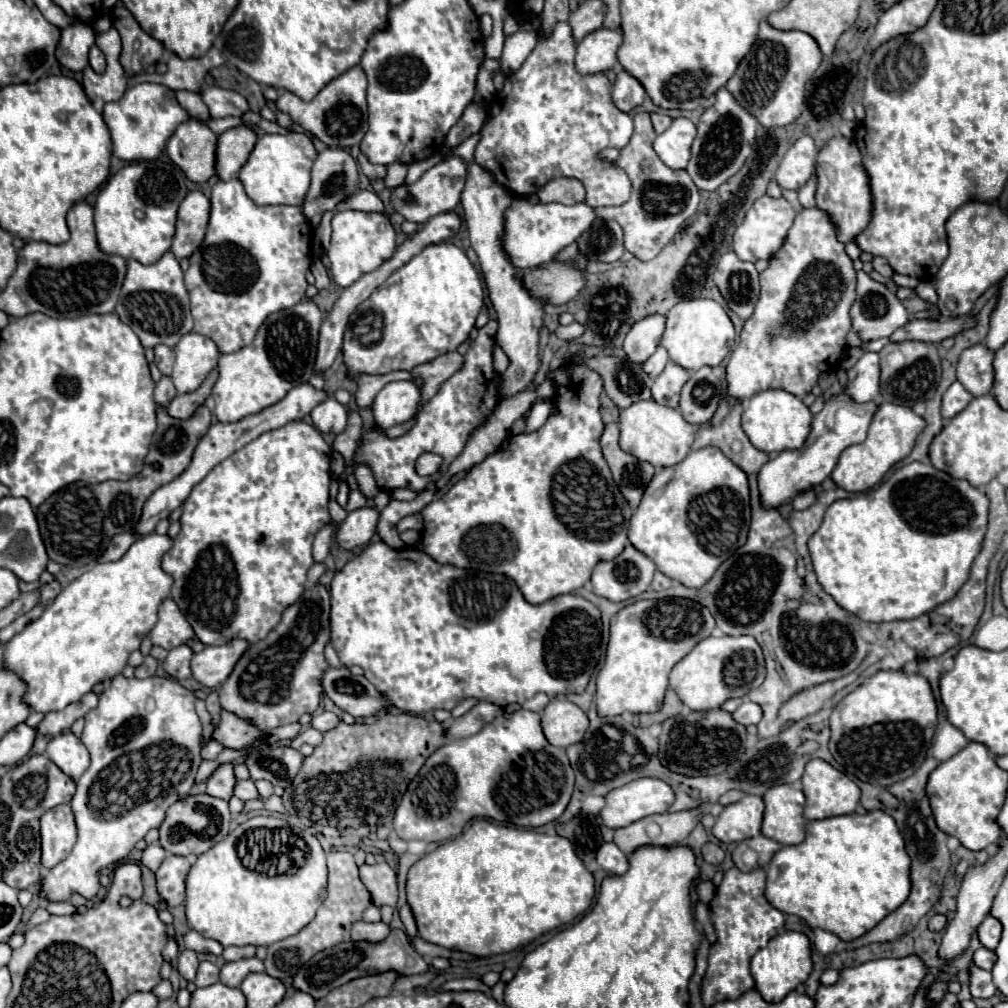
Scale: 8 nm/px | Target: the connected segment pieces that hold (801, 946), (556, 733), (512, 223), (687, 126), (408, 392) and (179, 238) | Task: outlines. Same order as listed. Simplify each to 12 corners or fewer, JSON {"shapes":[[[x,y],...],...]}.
{"shapes":[[[787,930],[751,958],[755,988],[781,1002],[813,970],[811,942]],[[555,698],[541,712],[553,746],[583,740],[589,718],[577,704]],[[585,202],[505,210],[501,246],[519,270],[557,256],[595,220]],[[677,118],[655,138],[657,156],[673,170],[685,168],[697,128]],[[413,380],[389,382],[373,400],[379,428],[409,422],[421,400]],[[199,190],[183,198],[171,252],[189,258],[203,242],[211,202]]]}

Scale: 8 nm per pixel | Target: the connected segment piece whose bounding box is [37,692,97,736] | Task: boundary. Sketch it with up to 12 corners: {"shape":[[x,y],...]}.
{"shape":[[95,692],[79,702],[49,712],[39,734],[57,736],[97,706]]}

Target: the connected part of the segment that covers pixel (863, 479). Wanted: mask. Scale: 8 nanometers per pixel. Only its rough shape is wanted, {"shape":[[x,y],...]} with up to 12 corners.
{"shape":[[881,404],[863,444],[843,450],[833,482],[873,488],[911,452],[925,420]]}

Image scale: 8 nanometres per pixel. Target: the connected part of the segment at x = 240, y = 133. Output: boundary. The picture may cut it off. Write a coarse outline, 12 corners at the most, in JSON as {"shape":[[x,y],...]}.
{"shape":[[237,126],[219,136],[217,176],[247,162],[259,134]]}

